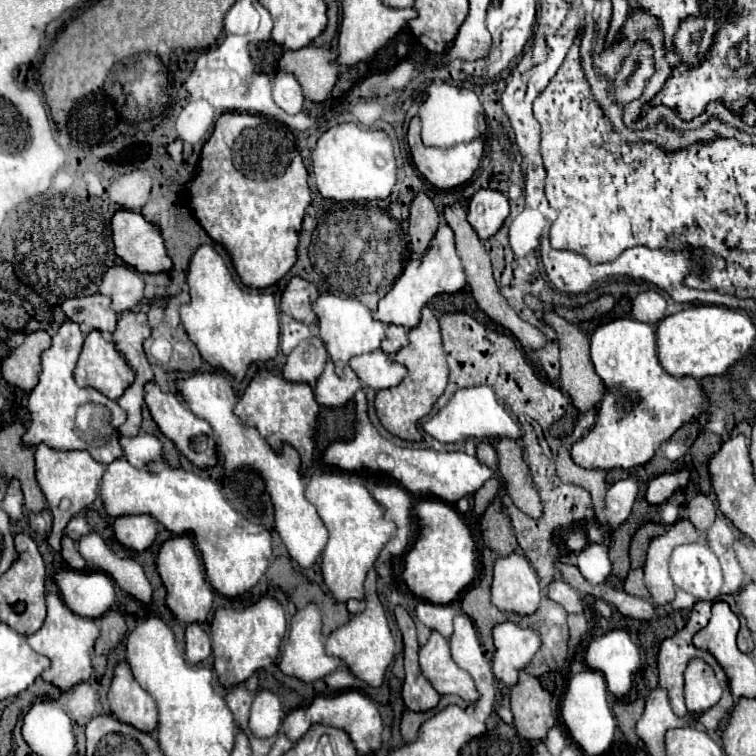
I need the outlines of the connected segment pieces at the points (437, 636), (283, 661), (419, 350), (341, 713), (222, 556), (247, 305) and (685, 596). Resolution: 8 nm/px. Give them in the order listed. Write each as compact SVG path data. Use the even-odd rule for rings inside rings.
M436 630L420 648L420 670L438 694L458 694L466 702L476 702L480 696L472 676L452 660L448 640Z
M308 604L294 614L294 618L290 620L288 642L284 644L284 652L280 658L280 670L284 674L296 676L304 682L314 682L314 680L328 676L330 672L334 672L340 666L340 658L326 654L320 628L322 628L322 620L320 620L320 610L316 608L316 604Z
M430 308L422 310L422 318L420 318L418 326L408 332L408 340L410 340L410 344L406 348L402 348L400 352L396 352L396 356L394 356L400 364L406 364L408 374L404 376L400 386L378 392L376 414L382 422L382 426L390 434L404 438L404 440L420 442L420 440L424 440L424 436L418 428L418 422L432 410L432 404L444 392L446 382L448 382L448 364L446 364L446 356L442 350L440 326Z
M348 690L348 692L338 694L338 696L316 696L310 706L292 710L284 718L282 730L292 742L296 742L298 738L302 738L308 732L308 726L312 726L312 724L326 724L326 726L346 730L360 754L374 752L382 746L382 718L380 718L380 712L368 696L364 696L356 690Z
M118 458L108 464L104 472L100 496L110 518L152 514L152 518L164 524L172 534L192 534L204 558L210 584L228 598L248 592L268 568L272 556L270 532L262 524L238 514L222 494L220 484L210 478L172 468L166 462L148 466L148 470L136 470L126 458Z
M208 244L194 252L186 280L190 286L190 302L180 308L180 318L188 338L210 366L224 368L242 380L252 362L266 362L276 356L280 322L272 294L240 288L232 280L222 256Z
M676 590L676 598L674 598L674 602L672 602L670 606L672 606L674 610L680 610L680 608L692 608L694 602L696 602L694 596L690 596L690 594L684 592L684 590Z

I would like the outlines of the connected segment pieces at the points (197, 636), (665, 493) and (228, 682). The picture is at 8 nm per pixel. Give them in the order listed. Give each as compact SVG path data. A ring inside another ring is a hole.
M200 624L186 628L186 658L190 664L202 664L210 656L210 638Z
M680 470L680 472L672 472L672 474L658 476L658 478L654 478L654 480L648 482L646 500L648 500L650 504L662 504L662 502L666 502L678 488L686 488L688 482L690 482L690 470Z
M264 596L256 604L234 610L234 608L216 608L212 620L212 656L214 670L224 688L232 688L240 682L246 682L258 668L270 666L278 652L282 636L286 634L286 616L278 600Z

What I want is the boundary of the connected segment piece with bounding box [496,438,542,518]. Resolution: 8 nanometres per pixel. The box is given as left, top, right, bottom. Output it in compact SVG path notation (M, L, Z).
M500 438L496 442L496 454L498 470L506 484L506 494L524 514L540 518L542 502L536 494L536 486L532 486L532 478L528 478L528 464L524 462L520 444L510 438Z

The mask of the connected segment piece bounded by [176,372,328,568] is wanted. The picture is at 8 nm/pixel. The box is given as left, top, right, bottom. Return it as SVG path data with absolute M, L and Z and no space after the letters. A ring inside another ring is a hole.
M194 372L190 378L176 380L176 386L184 400L188 402L190 410L206 420L214 434L216 434L216 444L218 450L222 450L224 456L224 476L232 478L236 470L240 468L250 468L252 472L258 472L266 484L266 490L272 498L274 504L274 518L276 518L276 532L280 534L284 546L288 548L290 556L302 566L310 568L316 558L322 554L326 542L328 542L328 530L324 522L320 520L316 508L306 500L306 482L301 472L301 460L298 452L284 444L282 452L274 452L268 442L258 434L256 428L244 426L236 416L234 416L234 406L236 406L236 394L230 386L230 380L226 374L220 372Z

